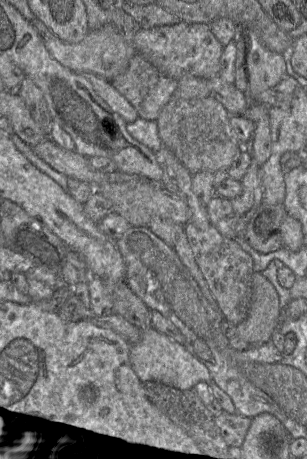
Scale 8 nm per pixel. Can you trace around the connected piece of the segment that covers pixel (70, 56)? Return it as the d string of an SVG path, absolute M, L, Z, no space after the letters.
M38 18L31 24L43 41L49 54L66 68L74 72L89 72L96 74L110 83L118 75L124 73L129 65L131 55L135 52L122 34L112 25L105 25L97 30L89 31L85 38L76 44L61 40Z

